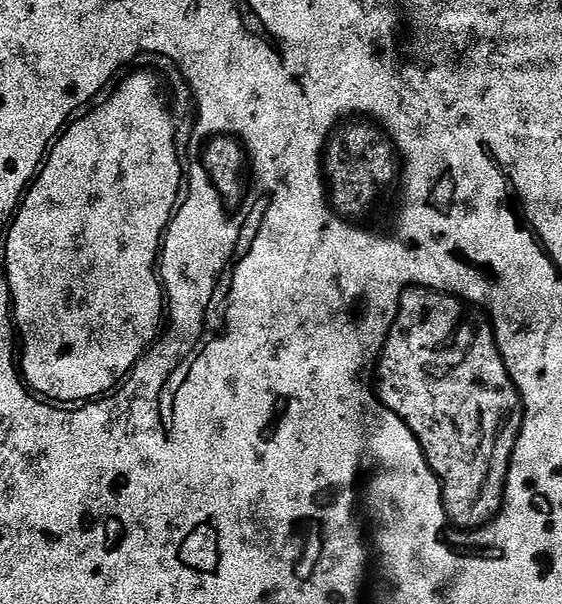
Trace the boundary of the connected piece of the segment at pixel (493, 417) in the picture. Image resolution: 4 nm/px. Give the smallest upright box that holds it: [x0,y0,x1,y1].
[372,289,520,525]

